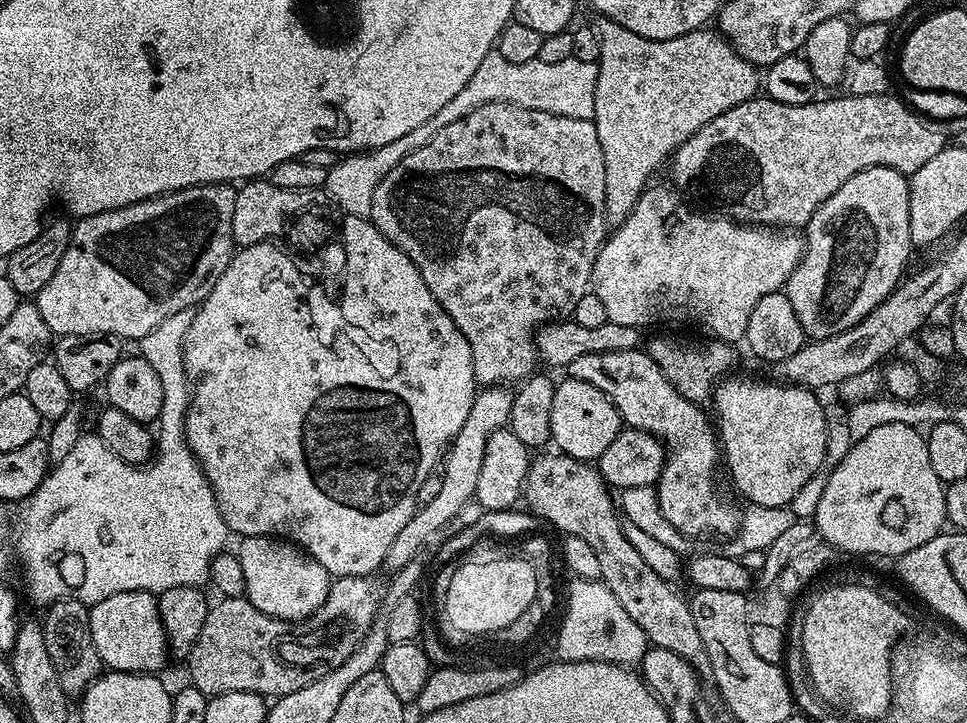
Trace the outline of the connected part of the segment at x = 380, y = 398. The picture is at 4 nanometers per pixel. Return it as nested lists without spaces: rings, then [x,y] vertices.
[[[345,215],[342,227],[348,236],[348,300],[344,313],[360,332],[340,332],[348,336],[348,344],[332,344],[332,340],[316,340],[316,332],[308,332],[308,316],[300,308],[300,292],[292,292],[294,274],[290,274],[288,260],[280,256],[280,246],[272,242],[240,248],[216,281],[206,299],[201,300],[193,311],[190,330],[184,336],[184,370],[189,381],[194,382],[190,392],[188,410],[184,414],[184,433],[188,449],[196,456],[200,468],[216,495],[218,510],[226,522],[229,533],[237,537],[274,536],[283,538],[304,549],[333,577],[367,576],[383,565],[394,538],[410,522],[417,510],[416,499],[426,474],[441,463],[442,457],[452,440],[462,430],[466,414],[470,414],[472,403],[478,391],[474,362],[470,358],[470,342],[454,326],[450,314],[430,294],[418,266],[398,250],[372,224],[371,219],[362,216]]]

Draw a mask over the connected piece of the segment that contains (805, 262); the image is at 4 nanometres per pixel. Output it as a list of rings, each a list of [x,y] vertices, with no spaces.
[[[867,168],[858,174],[854,174],[854,178],[842,182],[842,186],[838,186],[838,190],[834,190],[834,194],[830,194],[830,198],[826,198],[826,202],[822,202],[816,207],[815,214],[809,218],[802,232],[804,253],[798,262],[798,266],[790,274],[786,285],[786,291],[790,298],[790,306],[794,306],[794,314],[798,314],[798,322],[802,322],[802,330],[808,340],[830,338],[834,334],[842,334],[848,328],[853,328],[858,322],[862,322],[862,318],[866,318],[871,314],[896,289],[896,285],[904,279],[906,275],[906,269],[904,267],[907,266],[908,259],[911,258],[912,251],[914,251],[914,245],[910,238],[909,183],[909,177],[905,173],[894,170],[893,168]]]

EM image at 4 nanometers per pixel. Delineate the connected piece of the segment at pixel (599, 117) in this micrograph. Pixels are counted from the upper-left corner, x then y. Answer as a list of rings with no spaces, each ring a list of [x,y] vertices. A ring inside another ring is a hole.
[[[600,18],[597,21],[595,21],[594,27],[600,35],[600,58],[596,64],[594,114],[591,121],[598,130],[598,142],[602,142],[602,154],[606,162],[606,206],[604,207],[604,214],[607,223],[615,226],[622,223],[632,213],[638,198],[644,193],[645,188],[649,187],[651,180],[648,179],[651,178],[652,172],[658,171],[663,162],[665,165],[669,157],[675,153],[676,148],[686,142],[686,138],[690,138],[695,132],[702,130],[702,126],[706,126],[706,122],[718,118],[718,114],[724,114],[726,110],[730,110],[747,100],[756,99],[762,88],[762,76],[757,65],[738,55],[732,49],[731,42],[725,40],[719,31],[701,30],[690,34],[682,34],[678,38],[670,38],[669,40],[651,40],[650,38],[642,38],[642,34],[634,34],[634,30],[626,30],[626,26],[618,26],[618,22],[613,20]]]

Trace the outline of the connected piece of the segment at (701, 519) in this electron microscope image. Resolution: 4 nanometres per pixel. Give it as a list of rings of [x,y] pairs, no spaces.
[[[635,348],[610,350],[602,354],[582,354],[582,358],[574,358],[574,362],[568,364],[566,372],[571,379],[598,386],[598,390],[610,398],[627,427],[646,430],[664,441],[666,459],[655,485],[656,497],[662,514],[676,530],[686,538],[731,538],[740,531],[742,515],[724,497],[724,492],[716,481],[716,463],[721,463],[722,452],[709,413],[707,416],[699,403],[684,398],[647,351]]]

